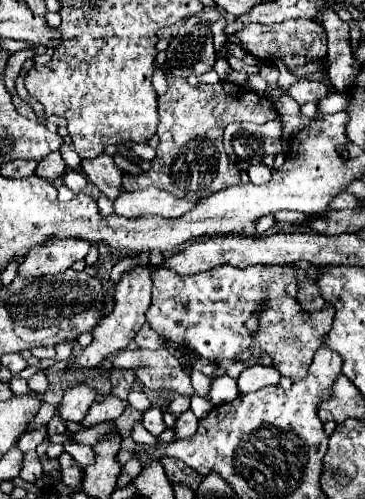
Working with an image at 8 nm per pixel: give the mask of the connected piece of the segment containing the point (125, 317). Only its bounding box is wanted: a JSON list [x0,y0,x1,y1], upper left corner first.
[68,266,152,370]

